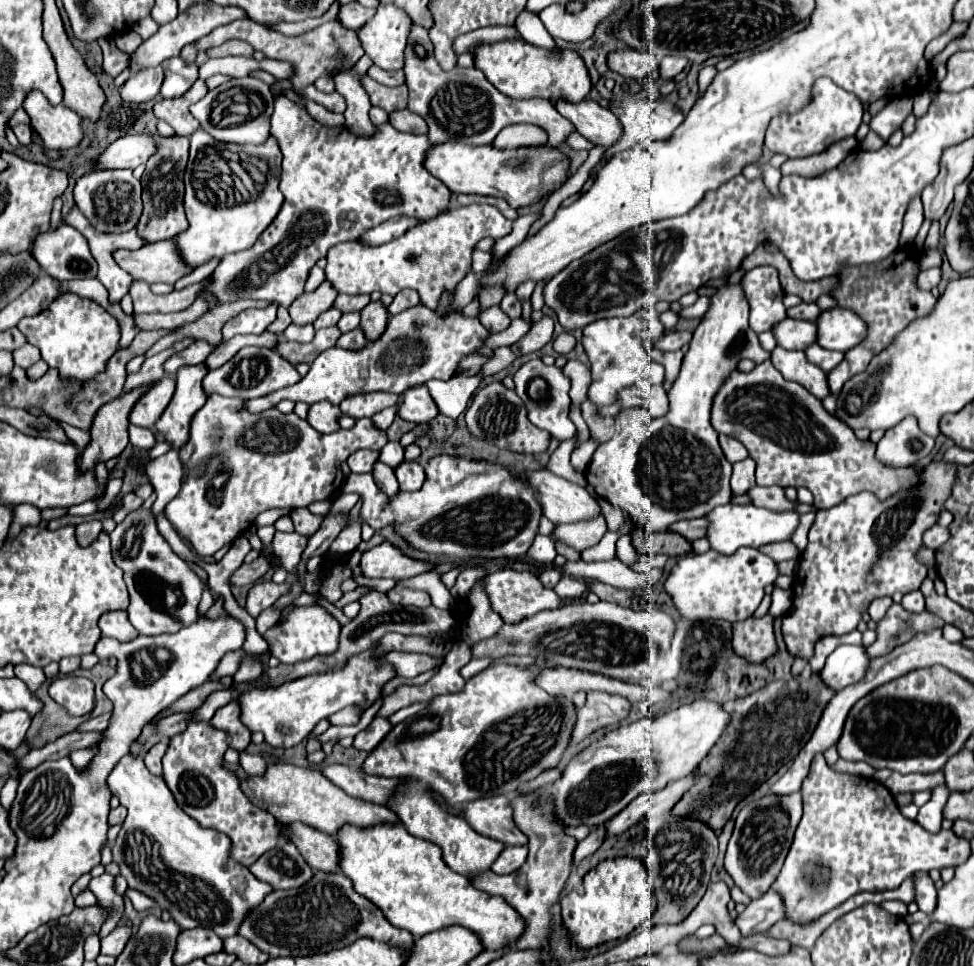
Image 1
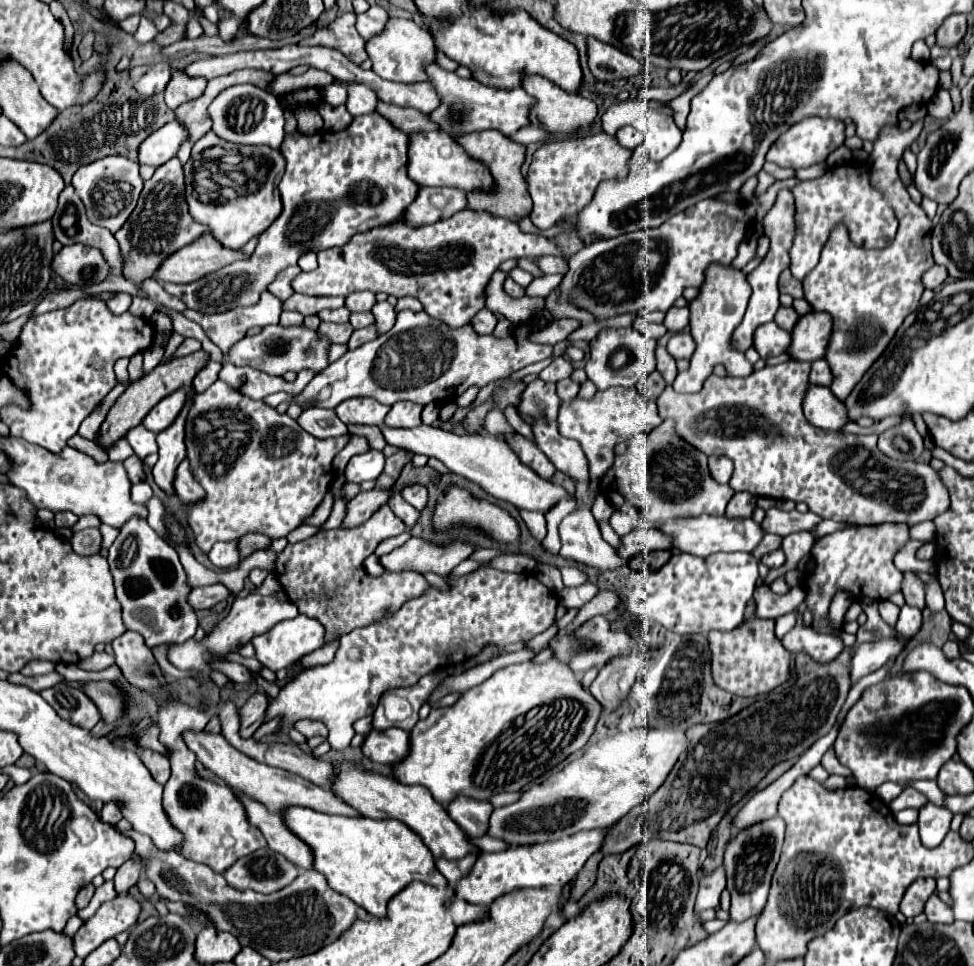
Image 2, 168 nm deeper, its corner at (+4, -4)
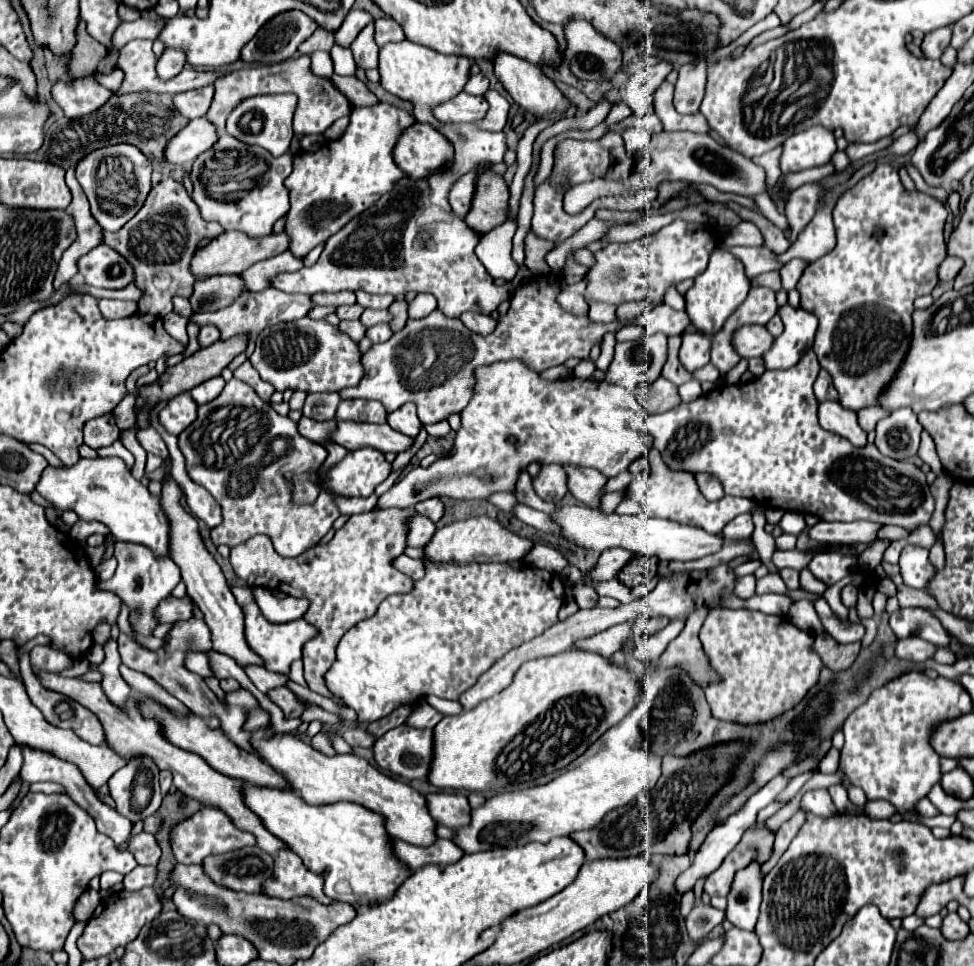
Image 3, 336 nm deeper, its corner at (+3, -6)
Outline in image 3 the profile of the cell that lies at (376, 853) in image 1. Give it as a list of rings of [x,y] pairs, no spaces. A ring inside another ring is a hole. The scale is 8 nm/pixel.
[[[246,783],[242,797],[246,807],[260,817],[262,825],[298,853],[310,871],[320,873],[328,869],[324,893],[336,901],[360,905],[382,903],[388,901],[408,877],[406,865],[394,857],[382,815],[374,811],[348,801],[312,807],[290,789],[270,789]]]

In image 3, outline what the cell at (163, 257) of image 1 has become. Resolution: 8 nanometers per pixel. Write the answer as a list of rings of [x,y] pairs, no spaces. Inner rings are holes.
[[[226,231],[224,235],[212,239],[210,245],[200,249],[192,257],[190,269],[192,269],[194,277],[210,277],[210,275],[222,275],[222,273],[240,275],[242,271],[246,271],[254,263],[284,253],[288,249],[288,243],[290,243],[290,237],[288,237],[286,231],[276,233],[276,235],[266,235],[266,237],[260,237],[260,239],[250,239],[250,235],[242,235],[240,231]]]

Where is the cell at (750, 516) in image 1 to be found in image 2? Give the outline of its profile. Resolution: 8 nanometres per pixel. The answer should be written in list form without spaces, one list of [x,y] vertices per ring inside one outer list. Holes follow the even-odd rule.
[[[699,515],[699,517],[689,517],[689,519],[673,519],[673,521],[667,521],[661,527],[661,531],[673,535],[675,549],[697,555],[697,557],[709,557],[709,555],[719,553],[719,551],[751,553],[761,543],[761,539],[765,535],[765,531],[761,529],[761,525],[755,519],[751,519],[751,517],[737,519],[737,517],[727,517],[727,515],[721,515],[721,517]]]

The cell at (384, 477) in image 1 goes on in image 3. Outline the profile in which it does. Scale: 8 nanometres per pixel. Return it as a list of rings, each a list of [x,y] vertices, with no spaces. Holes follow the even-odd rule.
[[[414,515],[408,519],[408,545],[410,547],[426,547],[426,543],[432,539],[436,531],[436,525],[422,517],[422,515]]]

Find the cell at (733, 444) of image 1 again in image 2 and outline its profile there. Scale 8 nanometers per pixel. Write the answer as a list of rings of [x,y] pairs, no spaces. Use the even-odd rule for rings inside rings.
[[[709,457],[709,469],[715,481],[727,483],[733,473],[733,461],[729,461],[729,457]]]

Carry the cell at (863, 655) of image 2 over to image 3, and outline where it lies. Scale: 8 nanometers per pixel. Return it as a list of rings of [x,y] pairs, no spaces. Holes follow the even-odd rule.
[[[908,637],[908,639],[896,641],[896,657],[914,661],[914,663],[922,663],[922,661],[930,659],[936,653],[936,649],[938,649],[936,645],[920,639],[920,637]]]

